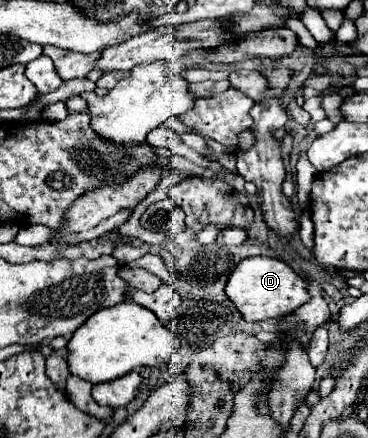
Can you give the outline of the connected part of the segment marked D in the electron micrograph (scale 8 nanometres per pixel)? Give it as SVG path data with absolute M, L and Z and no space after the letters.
M256 255L256 257L242 259L234 267L234 271L228 277L224 293L234 303L234 307L240 311L244 321L260 323L260 321L278 319L282 315L288 315L296 307L310 301L310 293L306 287L308 287L306 281L284 261Z

